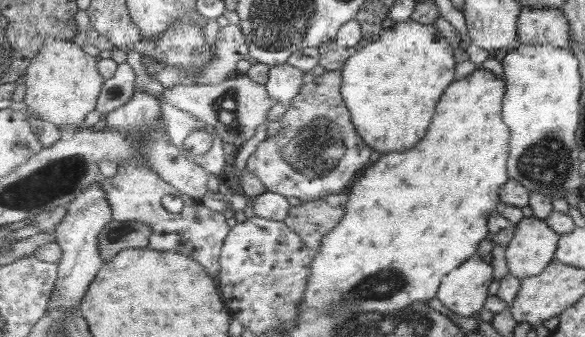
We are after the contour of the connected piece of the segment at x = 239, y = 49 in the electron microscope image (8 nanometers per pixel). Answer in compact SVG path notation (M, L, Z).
M228 24L219 28L214 43L216 59L195 75L193 85L216 85L229 80L238 71L238 63L250 55L250 45L239 25Z

